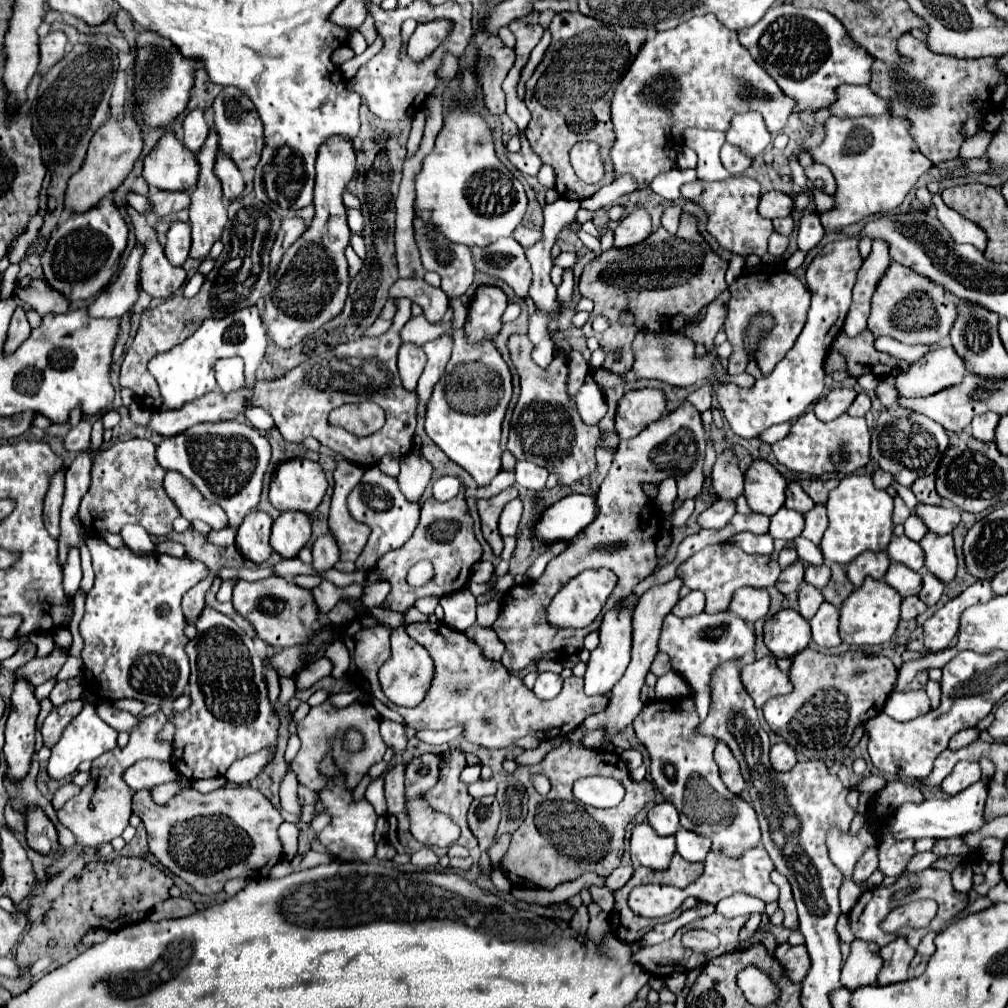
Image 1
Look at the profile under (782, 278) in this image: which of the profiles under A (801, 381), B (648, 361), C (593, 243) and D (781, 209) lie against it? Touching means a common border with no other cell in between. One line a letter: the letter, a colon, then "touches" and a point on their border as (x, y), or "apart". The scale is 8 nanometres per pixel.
A: touches (790, 348)
B: touches (736, 374)
C: apart
D: apart

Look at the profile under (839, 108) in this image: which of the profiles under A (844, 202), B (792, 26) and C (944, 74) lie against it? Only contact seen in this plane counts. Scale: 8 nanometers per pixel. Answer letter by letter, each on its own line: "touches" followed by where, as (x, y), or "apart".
A: touches (859, 116)
B: touches (844, 85)
C: touches (880, 97)

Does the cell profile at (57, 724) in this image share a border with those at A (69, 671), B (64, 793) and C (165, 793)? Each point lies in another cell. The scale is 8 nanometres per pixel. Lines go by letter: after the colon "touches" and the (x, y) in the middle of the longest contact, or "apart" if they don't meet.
A: apart
B: apart
C: apart

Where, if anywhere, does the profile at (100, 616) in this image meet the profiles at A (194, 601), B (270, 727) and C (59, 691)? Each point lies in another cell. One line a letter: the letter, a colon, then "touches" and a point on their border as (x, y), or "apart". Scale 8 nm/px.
A: touches (185, 593)
B: touches (189, 665)
C: touches (82, 684)

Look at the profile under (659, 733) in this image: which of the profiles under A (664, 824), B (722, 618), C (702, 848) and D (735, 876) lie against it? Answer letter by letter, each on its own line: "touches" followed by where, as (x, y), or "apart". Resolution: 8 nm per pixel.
A: touches (677, 811)
B: touches (695, 707)
C: touches (698, 834)
D: touches (731, 857)

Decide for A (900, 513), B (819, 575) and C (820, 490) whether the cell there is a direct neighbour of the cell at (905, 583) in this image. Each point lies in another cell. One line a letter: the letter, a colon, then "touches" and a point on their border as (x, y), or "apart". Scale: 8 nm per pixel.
A: apart
B: apart
C: apart

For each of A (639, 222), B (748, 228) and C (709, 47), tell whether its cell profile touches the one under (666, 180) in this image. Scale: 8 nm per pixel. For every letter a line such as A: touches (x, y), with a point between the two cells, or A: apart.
A: apart
B: touches (686, 182)
C: touches (660, 174)

